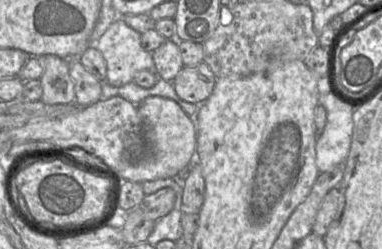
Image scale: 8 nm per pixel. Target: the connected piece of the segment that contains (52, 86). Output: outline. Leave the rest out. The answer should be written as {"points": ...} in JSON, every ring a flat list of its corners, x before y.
{"points":[[56,55,34,56,43,67,40,78,43,88,41,101,46,104,75,102,75,86,70,76,69,60]]}

